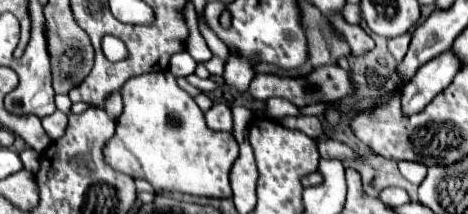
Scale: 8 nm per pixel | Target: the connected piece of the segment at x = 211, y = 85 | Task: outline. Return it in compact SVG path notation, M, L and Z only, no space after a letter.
M188 75L188 77L186 77L186 81L188 81L188 83L192 83L194 87L198 87L198 89L200 89L200 91L204 91L204 93L208 93L208 91L216 89L216 83L214 83L214 81L210 81L210 79L200 79L200 77L196 77L196 75Z

